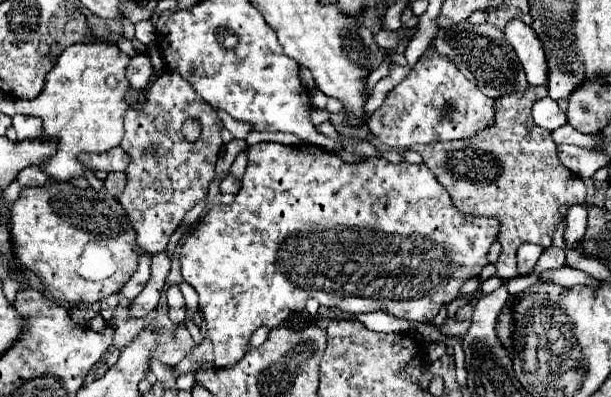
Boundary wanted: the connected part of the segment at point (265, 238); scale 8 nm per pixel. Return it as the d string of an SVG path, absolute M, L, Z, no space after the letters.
M261 142L261 144L249 146L247 156L249 156L247 172L241 178L241 188L235 196L235 202L231 206L213 206L205 214L205 218L199 220L191 236L185 240L183 252L181 252L183 280L189 282L199 294L199 310L203 314L203 320L207 324L207 334L215 350L215 366L221 366L221 368L233 366L245 356L247 342L259 326L277 328L289 314L301 312L309 298L319 300L321 306L339 308L345 312L359 314L359 312L383 310L409 322L429 322L435 318L441 304L447 304L459 296L457 292L467 278L477 276L481 272L481 268L487 264L487 252L495 236L499 234L499 226L495 218L473 218L473 216L465 218L465 214L461 214L453 206L447 190L437 182L435 174L425 164L419 164L419 166L407 164L407 162L391 164L385 158L367 158L359 164L349 164L349 162L343 162L337 154L327 152L313 144L285 146L277 142Z

